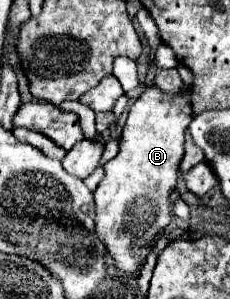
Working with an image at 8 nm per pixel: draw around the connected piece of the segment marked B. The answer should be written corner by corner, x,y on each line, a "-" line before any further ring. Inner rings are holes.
144,92
132,106
122,130
120,152
104,164
106,176
94,190
96,200
96,234
104,240
108,252
114,256
116,266
128,274
138,274
144,258
150,254
152,238
170,224
170,192
176,188
178,164
184,156
184,132
190,124
190,104
186,98
172,98
162,92

